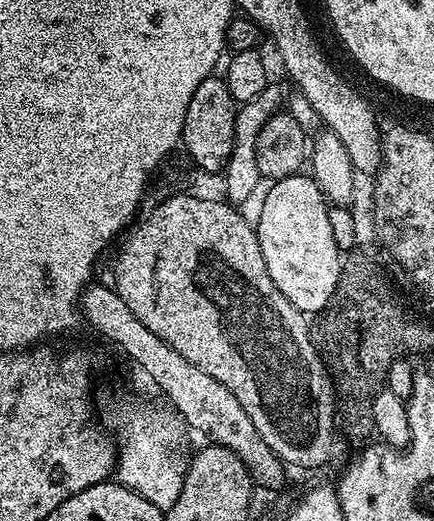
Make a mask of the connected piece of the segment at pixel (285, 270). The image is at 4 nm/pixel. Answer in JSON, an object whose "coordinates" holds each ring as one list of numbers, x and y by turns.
{"coordinates":[[303,172,272,181,268,186,271,187,263,198,263,207,259,210,257,221,261,256,265,256,267,271,269,276,273,276,273,284,277,284,279,291,304,314,315,316,321,308,327,306,339,279,340,248,333,240,333,228,329,228,329,203,315,179]]}

